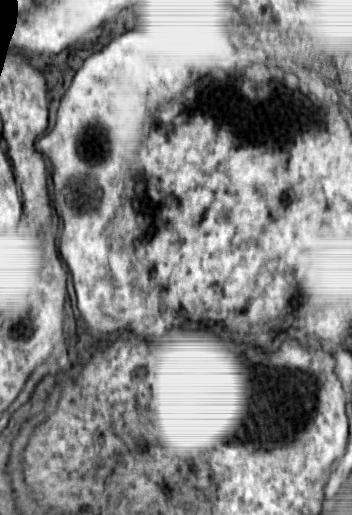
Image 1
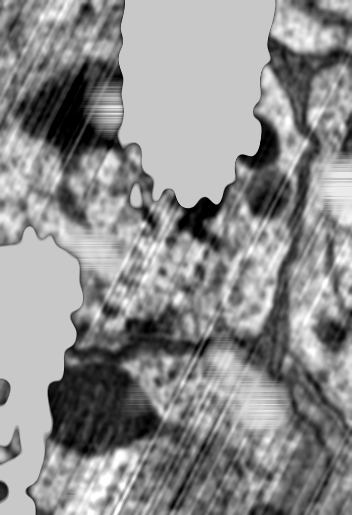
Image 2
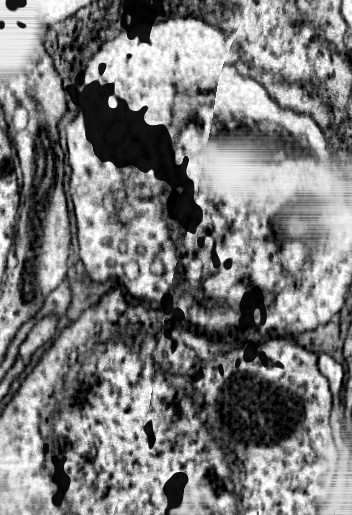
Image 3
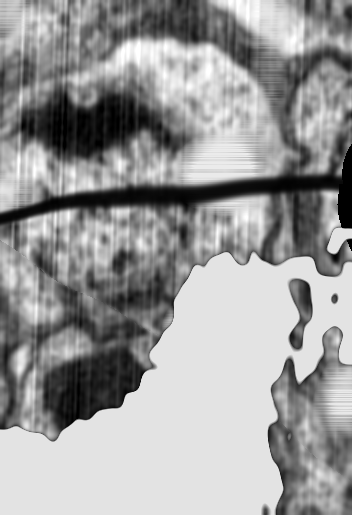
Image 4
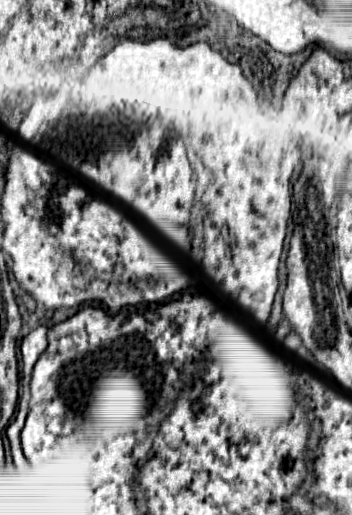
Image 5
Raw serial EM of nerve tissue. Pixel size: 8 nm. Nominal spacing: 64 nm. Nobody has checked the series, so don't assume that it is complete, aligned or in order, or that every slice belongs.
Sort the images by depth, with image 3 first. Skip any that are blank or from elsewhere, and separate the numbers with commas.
3, 5, 4, 1, 2

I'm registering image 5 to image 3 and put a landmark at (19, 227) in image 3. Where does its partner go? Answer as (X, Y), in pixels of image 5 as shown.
(337, 260)

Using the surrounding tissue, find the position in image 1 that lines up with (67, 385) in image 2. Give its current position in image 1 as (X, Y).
(284, 385)

